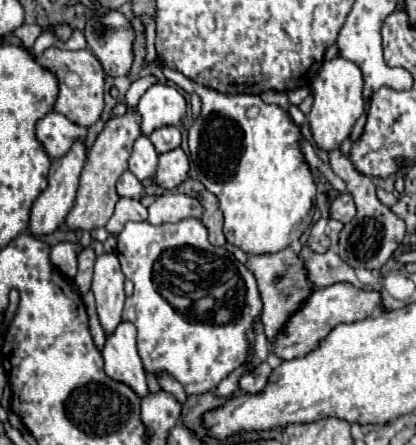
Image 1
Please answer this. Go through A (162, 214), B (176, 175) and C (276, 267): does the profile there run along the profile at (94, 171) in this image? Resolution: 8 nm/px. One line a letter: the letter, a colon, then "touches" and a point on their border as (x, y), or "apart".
A: apart
B: apart
C: apart

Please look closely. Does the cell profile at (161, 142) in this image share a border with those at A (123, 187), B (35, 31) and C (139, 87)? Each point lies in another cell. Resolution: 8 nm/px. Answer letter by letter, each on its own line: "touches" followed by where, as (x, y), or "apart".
A: apart
B: apart
C: apart

